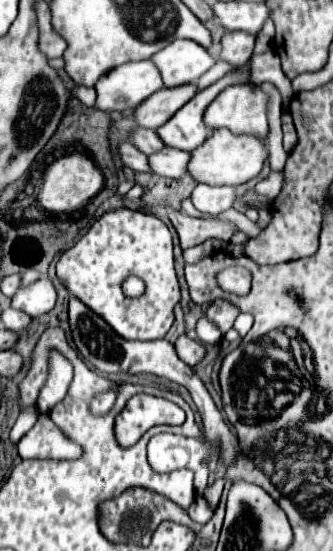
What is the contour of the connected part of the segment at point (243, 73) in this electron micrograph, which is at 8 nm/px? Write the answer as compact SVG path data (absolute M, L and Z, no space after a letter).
M250 63L236 67L234 71L226 73L222 79L212 83L210 87L198 91L184 107L180 107L172 115L172 119L164 127L158 127L156 133L160 135L164 145L180 151L188 151L188 153L194 151L198 145L202 145L204 139L210 135L210 129L202 121L204 109L222 89L230 85L240 85L240 83L250 83Z

